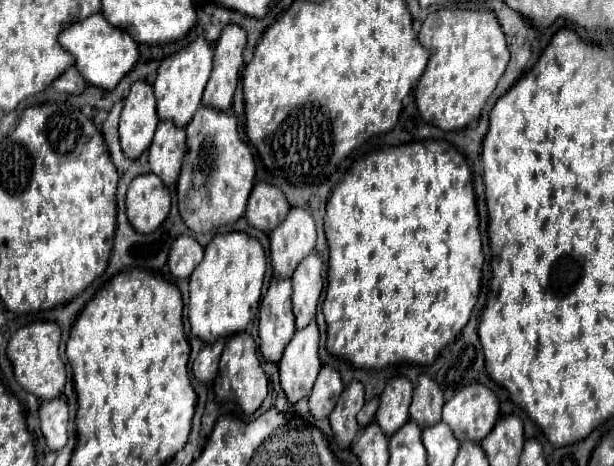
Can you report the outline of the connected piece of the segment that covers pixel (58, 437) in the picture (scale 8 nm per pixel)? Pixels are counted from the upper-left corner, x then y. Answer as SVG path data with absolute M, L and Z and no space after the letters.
M64 396L40 404L40 430L50 450L60 450L68 442L68 404Z

